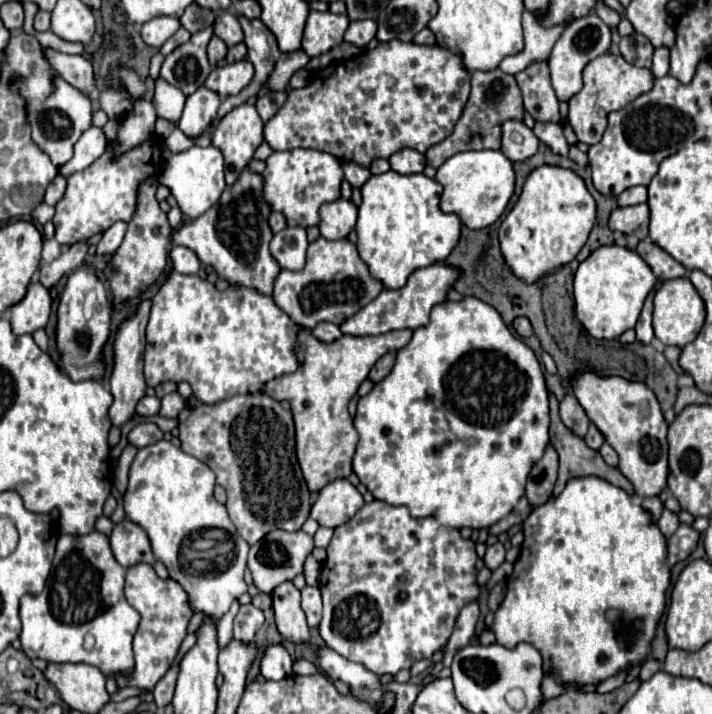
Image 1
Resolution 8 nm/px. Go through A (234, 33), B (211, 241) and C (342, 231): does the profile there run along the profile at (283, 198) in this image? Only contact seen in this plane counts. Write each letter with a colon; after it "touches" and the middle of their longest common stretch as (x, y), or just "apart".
A: apart
B: touches (263, 192)
C: touches (323, 204)

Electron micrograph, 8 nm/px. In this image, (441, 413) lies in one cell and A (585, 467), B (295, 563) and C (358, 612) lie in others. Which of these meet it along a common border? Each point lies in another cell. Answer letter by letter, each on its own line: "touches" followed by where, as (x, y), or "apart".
A: touches (549, 418)
B: apart
C: touches (415, 515)

